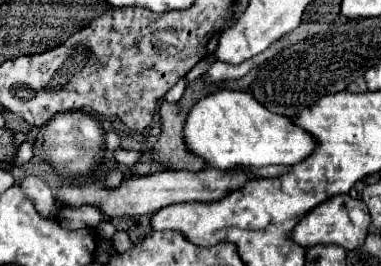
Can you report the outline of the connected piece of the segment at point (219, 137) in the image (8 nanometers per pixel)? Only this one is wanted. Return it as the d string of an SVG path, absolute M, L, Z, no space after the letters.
M220 90L202 98L186 118L184 138L196 156L220 170L242 164L254 168L270 164L294 166L316 150L312 134L292 124L290 118L270 114L270 110L266 110L260 102L254 102L252 94L236 90Z

